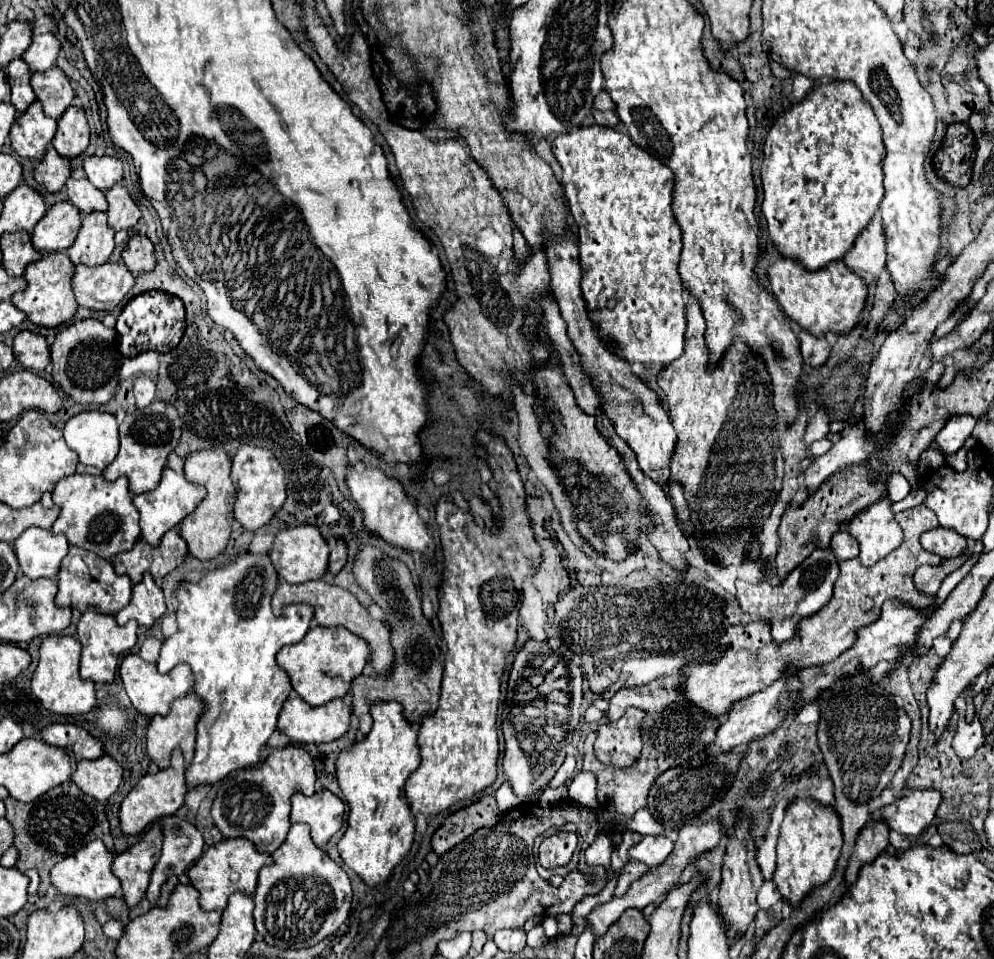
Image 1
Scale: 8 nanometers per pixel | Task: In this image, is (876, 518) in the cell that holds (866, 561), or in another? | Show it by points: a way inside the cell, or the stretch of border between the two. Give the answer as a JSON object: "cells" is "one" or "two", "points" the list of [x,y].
{"cells":"one","points":[[864,559],[883,521]]}

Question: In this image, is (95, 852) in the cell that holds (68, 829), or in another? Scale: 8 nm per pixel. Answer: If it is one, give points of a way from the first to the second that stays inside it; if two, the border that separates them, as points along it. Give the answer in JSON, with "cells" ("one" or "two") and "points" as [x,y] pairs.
{"cells":"two","points":[[53,868],[63,859],[80,851],[91,841],[100,840],[100,842],[107,846],[110,852],[114,853]]}

